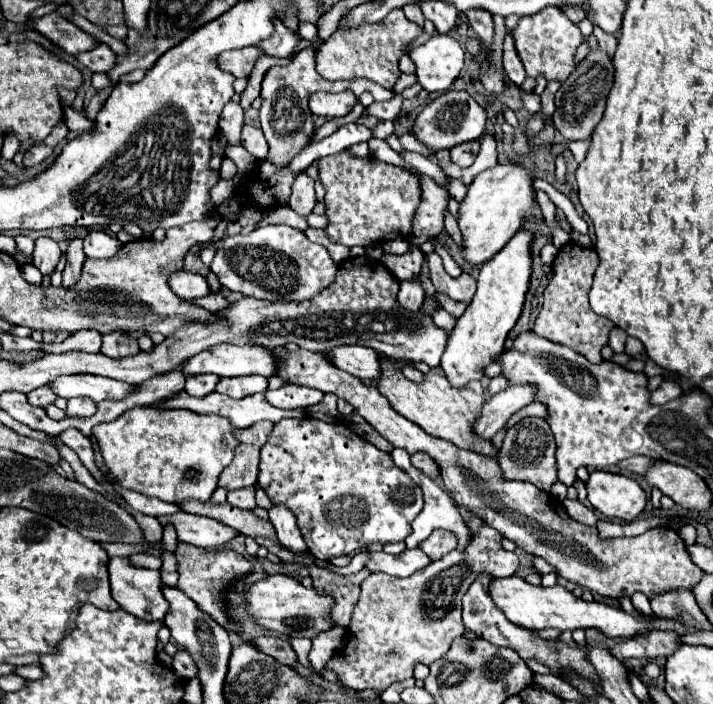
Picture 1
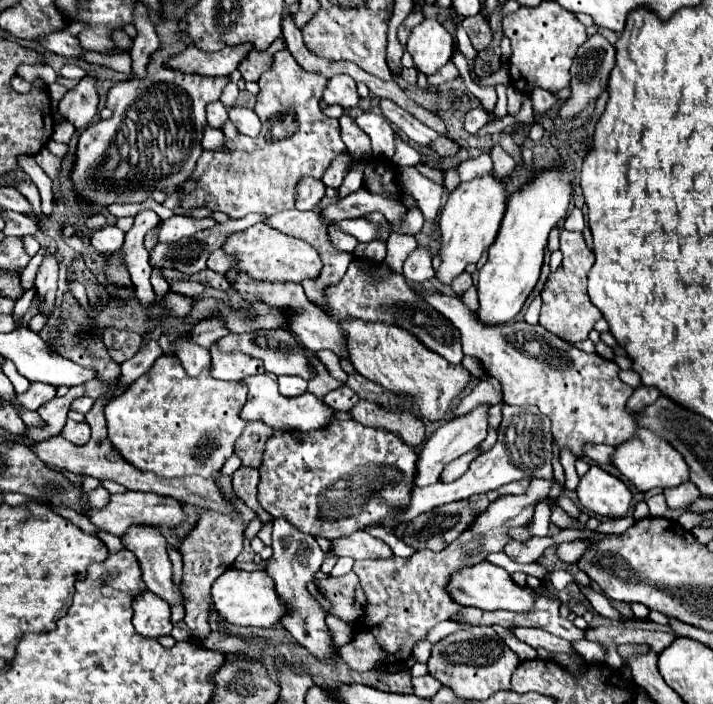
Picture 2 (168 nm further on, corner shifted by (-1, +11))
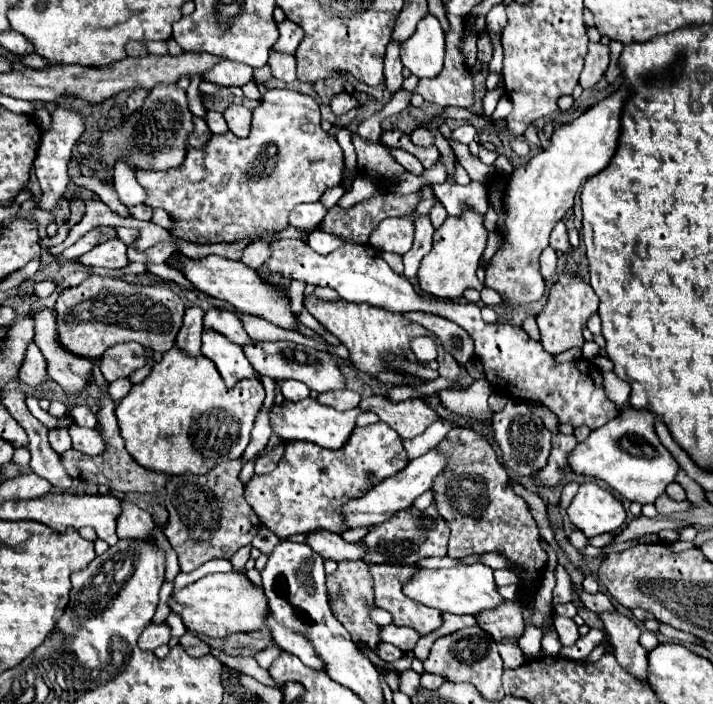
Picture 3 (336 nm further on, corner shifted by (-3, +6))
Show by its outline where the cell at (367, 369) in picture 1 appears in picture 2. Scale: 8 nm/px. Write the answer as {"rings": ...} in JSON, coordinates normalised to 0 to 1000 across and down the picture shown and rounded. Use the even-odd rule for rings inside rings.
{"rings":[[[337,389],[334,398],[325,403],[334,418],[348,426],[348,429],[359,429],[367,426],[379,435],[390,435],[390,438],[407,438],[410,449],[407,449],[407,469],[418,477],[418,483],[438,500],[446,497],[466,497],[471,506],[477,509],[488,509],[485,500],[485,472],[480,472],[477,460],[468,457],[466,452],[460,452],[449,438],[443,438],[440,432],[435,432],[435,426],[426,418],[424,403],[412,403],[412,401],[362,401],[362,398],[351,398],[345,389]]]}

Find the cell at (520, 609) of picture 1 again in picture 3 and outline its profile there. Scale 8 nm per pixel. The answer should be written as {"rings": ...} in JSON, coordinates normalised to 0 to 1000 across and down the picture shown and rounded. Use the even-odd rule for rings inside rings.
{"rings":[[[665,800],[665,803],[640,803],[628,808],[586,808],[583,817],[578,817],[578,825],[567,828],[567,842],[600,862],[612,862],[620,871],[637,871],[637,874],[668,874],[682,865],[693,865],[707,851],[696,842],[696,831],[690,822],[690,808]]]}

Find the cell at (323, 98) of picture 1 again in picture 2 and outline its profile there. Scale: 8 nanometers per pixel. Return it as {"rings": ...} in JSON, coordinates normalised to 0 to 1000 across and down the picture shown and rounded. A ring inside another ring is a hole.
{"rings":[[[466,108],[452,131],[457,148],[474,148],[480,153],[499,153],[505,145],[499,116],[491,108]]]}

